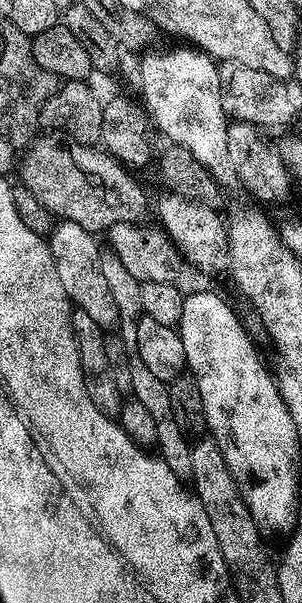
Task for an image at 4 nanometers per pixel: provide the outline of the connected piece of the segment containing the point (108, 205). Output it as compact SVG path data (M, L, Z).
M58 139L62 141L35 140L25 150L26 167L18 173L20 181L28 181L28 190L34 189L34 195L38 195L44 201L44 207L56 217L63 220L80 223L89 233L95 235L103 231L109 231L113 225L119 225L125 221L134 223L146 209L146 193L138 186L138 181L133 177L131 170L121 161L115 161L110 153L103 148L93 145L82 145L73 139Z

